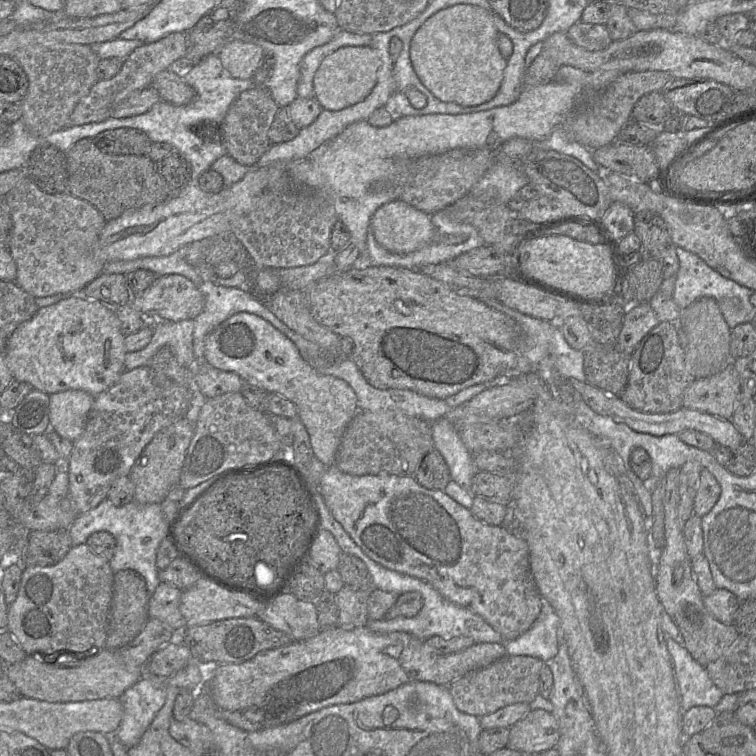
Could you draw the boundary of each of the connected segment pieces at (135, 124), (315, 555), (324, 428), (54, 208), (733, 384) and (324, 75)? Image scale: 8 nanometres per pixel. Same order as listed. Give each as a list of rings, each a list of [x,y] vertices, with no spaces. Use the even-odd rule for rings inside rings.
[[[217,51],[207,55],[202,61],[194,65],[189,71],[176,71],[196,93],[194,100],[185,106],[175,106],[164,100],[156,103],[148,112],[132,117],[111,117],[100,123],[82,124],[55,131],[40,140],[61,151],[67,151],[81,139],[92,140],[99,133],[117,128],[133,128],[143,131],[153,143],[165,142],[173,146],[174,150],[184,156],[190,168],[189,185],[198,185],[199,176],[210,170],[212,164],[226,155],[222,144],[219,129],[230,106],[235,99],[253,85],[253,79],[236,79],[223,68]],[[205,125],[205,136],[196,130],[197,126]]]
[[[318,526],[309,553],[306,559],[313,563],[323,574],[337,570],[342,553],[333,535],[326,529]]]
[[[254,314],[233,315],[208,334],[204,343],[204,357],[214,368],[234,372],[244,381],[290,400],[296,406],[298,418],[309,434],[314,456],[326,466],[335,465],[342,436],[358,412],[355,392],[344,380],[316,371],[302,358],[298,348],[290,339],[267,320]]]
[[[25,177],[5,194],[12,218],[8,243],[17,266],[15,283],[35,298],[70,294],[83,289],[105,269],[99,236],[106,219],[90,203],[65,194],[43,192],[29,177]]]
[[[734,362],[723,371],[693,380],[684,392],[683,407],[731,419],[741,393]]]
[[[346,46],[331,53],[321,62],[313,80],[314,98],[323,109],[343,110],[363,101],[378,81],[381,60],[371,46]]]

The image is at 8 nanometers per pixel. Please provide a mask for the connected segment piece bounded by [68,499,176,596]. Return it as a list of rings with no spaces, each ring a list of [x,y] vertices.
[[[105,499],[98,506],[91,508],[83,514],[79,514],[68,528],[72,544],[86,544],[89,536],[95,532],[105,531],[110,533],[116,540],[113,556],[109,564],[114,572],[120,570],[133,570],[145,581],[150,596],[161,583],[156,565],[157,550],[160,543],[169,537],[176,541],[172,532],[175,521],[169,521],[160,503],[140,504],[132,501],[123,506],[115,506],[110,500]]]

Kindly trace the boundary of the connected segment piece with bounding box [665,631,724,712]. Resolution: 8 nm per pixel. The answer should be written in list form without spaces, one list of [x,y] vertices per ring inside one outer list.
[[[665,631],[665,640],[673,664],[683,712],[694,706],[715,707],[724,693],[709,677],[705,668],[697,662],[689,651],[674,641]]]

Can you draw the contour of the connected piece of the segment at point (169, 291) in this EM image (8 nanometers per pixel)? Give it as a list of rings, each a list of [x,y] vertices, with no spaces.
[[[182,275],[158,277],[156,282],[139,295],[135,295],[129,304],[148,320],[178,322],[193,320],[202,312],[205,299],[198,287]]]

